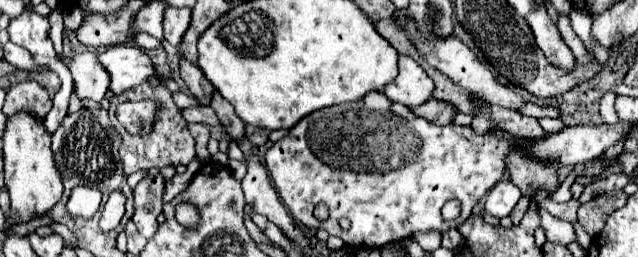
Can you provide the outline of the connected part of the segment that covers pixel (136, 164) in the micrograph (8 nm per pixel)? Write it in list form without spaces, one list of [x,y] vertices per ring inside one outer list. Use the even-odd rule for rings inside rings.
[[[159,80],[157,86],[149,86],[149,84],[141,84],[139,88],[135,88],[133,92],[125,92],[125,94],[114,95],[111,98],[111,108],[109,108],[109,119],[113,127],[117,129],[121,138],[123,138],[123,144],[119,148],[119,156],[121,156],[121,164],[123,164],[123,172],[129,176],[133,172],[139,172],[139,170],[145,170],[145,168],[151,168],[151,166],[157,166],[157,168],[163,168],[163,166],[179,166],[179,164],[189,164],[193,158],[195,158],[195,144],[193,142],[193,136],[187,128],[187,122],[183,122],[183,114],[181,110],[177,108],[177,104],[173,102],[173,96],[171,96],[171,90],[165,86],[163,80]],[[146,99],[159,100],[159,102],[165,102],[163,108],[169,110],[169,120],[155,120],[155,130],[153,134],[139,134],[139,136],[131,136],[125,128],[119,123],[116,118],[116,109],[120,102],[125,101],[141,101]]]

